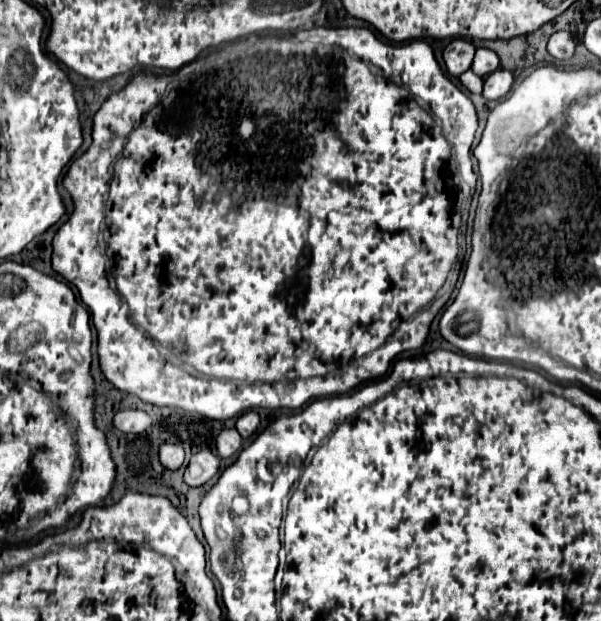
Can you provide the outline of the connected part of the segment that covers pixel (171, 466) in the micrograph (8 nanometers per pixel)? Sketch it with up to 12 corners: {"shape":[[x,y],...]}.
{"shape":[[161,444],[159,462],[167,470],[181,468],[183,446]]}

